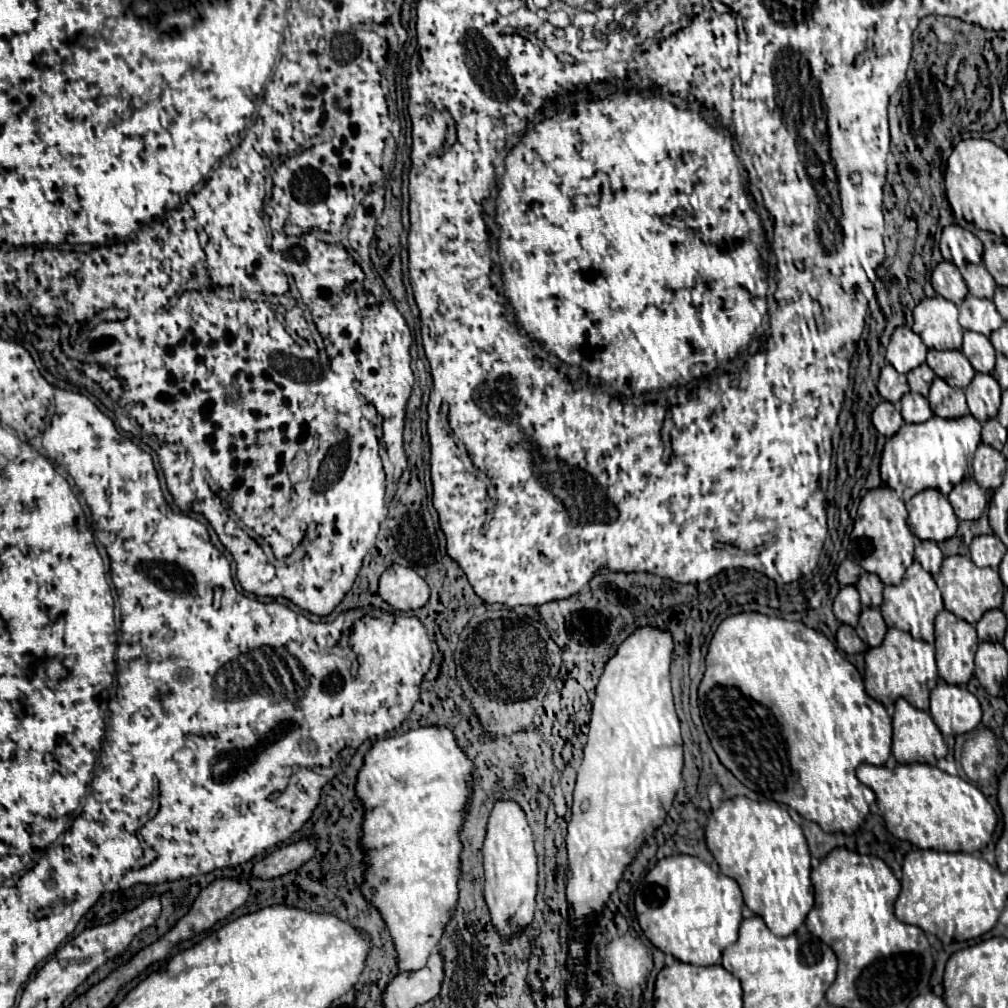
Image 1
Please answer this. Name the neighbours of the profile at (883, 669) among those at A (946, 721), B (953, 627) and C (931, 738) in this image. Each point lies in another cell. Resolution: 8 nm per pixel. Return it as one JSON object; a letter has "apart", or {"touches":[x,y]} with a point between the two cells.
{"A":{"touches":[930,694]},"B":{"touches":[935,661]},"C":{"touches":[911,705]}}

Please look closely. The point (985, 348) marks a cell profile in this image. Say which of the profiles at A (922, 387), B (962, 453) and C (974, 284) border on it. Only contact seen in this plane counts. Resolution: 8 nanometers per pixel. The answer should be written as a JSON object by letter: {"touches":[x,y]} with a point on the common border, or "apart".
{"A":"apart","B":"apart","C":"apart"}

